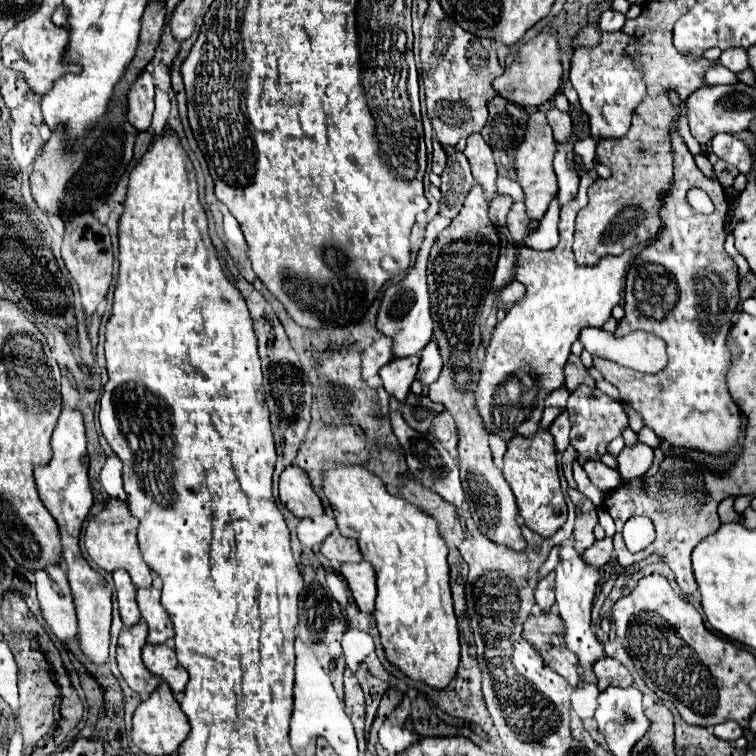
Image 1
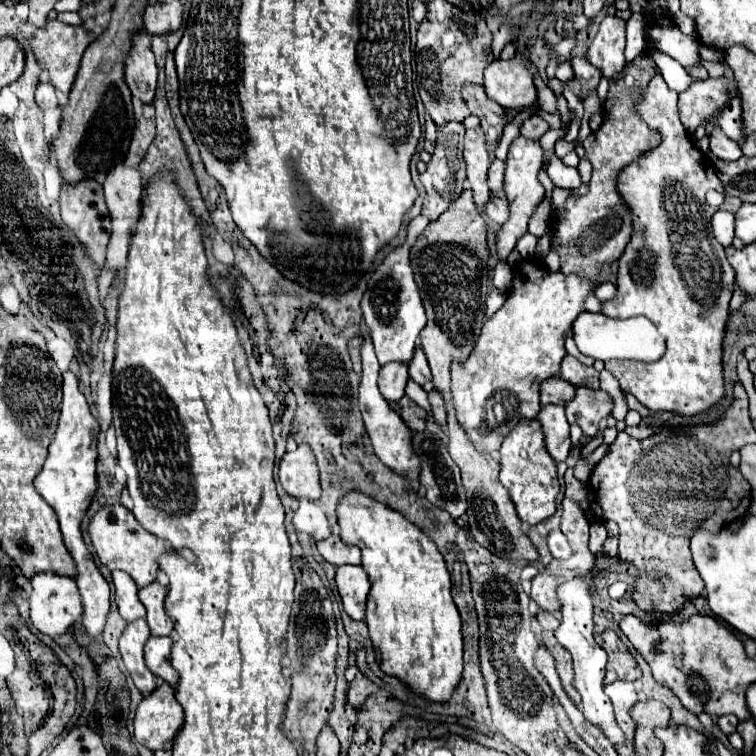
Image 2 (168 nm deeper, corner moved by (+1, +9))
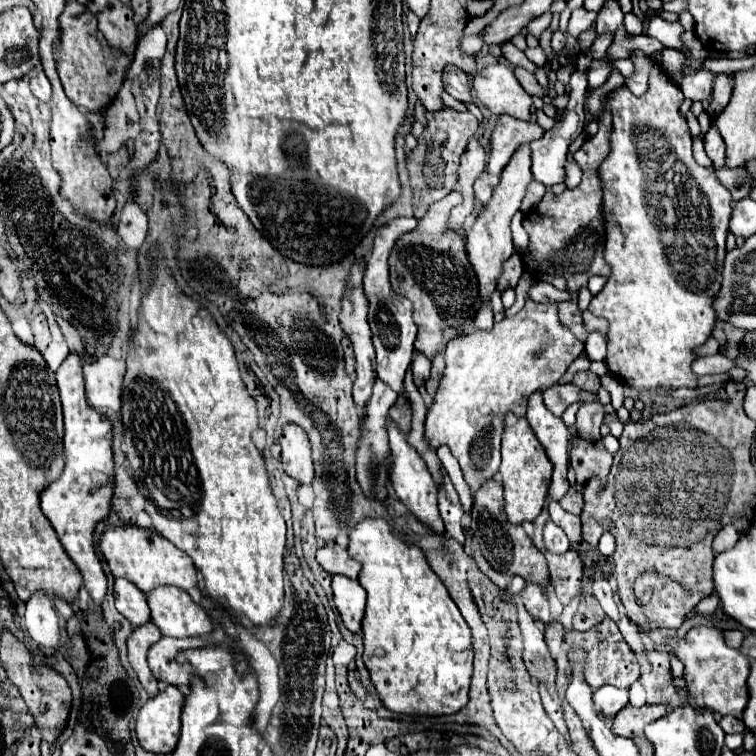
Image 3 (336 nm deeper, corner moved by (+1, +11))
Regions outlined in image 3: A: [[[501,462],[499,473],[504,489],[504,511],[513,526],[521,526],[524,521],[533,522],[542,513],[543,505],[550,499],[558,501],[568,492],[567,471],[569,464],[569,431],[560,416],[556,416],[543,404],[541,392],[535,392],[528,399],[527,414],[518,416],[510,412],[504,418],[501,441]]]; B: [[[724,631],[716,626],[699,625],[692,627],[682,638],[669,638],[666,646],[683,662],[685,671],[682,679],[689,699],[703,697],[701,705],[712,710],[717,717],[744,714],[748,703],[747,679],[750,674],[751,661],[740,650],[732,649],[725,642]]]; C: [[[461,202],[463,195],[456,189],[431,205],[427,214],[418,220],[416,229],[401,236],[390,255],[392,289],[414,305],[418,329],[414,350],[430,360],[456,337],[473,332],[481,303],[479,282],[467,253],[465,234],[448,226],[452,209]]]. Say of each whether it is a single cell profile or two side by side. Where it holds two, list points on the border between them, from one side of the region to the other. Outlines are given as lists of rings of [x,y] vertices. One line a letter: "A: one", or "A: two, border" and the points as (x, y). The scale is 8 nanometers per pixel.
A: two, border (523, 416), (530, 424), (530, 428), (552, 465), (552, 473), (547, 491), (549, 498)
B: one
C: one

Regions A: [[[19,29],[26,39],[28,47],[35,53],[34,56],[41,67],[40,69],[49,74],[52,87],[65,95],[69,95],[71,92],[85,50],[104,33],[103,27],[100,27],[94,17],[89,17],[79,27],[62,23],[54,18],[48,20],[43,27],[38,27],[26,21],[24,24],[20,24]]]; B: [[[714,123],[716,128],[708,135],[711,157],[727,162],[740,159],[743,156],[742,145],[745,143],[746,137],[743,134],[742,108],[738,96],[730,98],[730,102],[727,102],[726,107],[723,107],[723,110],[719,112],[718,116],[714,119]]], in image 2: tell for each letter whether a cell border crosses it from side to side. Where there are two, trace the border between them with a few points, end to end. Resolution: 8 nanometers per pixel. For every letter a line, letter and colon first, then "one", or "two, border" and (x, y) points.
A: one
B: two, border (716, 125), (729, 137), (741, 146)

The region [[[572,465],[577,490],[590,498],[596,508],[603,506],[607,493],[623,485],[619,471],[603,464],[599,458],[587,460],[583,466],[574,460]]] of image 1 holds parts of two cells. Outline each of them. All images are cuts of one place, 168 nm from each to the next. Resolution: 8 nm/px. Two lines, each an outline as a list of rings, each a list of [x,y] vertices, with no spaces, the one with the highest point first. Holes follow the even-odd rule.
[[[599,458],[587,460],[583,469],[588,474],[590,482],[604,493],[610,493],[617,487],[623,485],[619,471],[614,470],[608,465],[603,464]]]
[[[574,460],[572,465],[572,476],[577,490],[579,489],[582,494],[590,498],[592,504],[594,504],[596,508],[603,506],[607,493],[602,492],[602,490],[598,489],[594,484],[592,484],[592,482],[590,482],[590,478],[587,476],[588,474],[586,474],[583,466],[578,463],[578,461]]]

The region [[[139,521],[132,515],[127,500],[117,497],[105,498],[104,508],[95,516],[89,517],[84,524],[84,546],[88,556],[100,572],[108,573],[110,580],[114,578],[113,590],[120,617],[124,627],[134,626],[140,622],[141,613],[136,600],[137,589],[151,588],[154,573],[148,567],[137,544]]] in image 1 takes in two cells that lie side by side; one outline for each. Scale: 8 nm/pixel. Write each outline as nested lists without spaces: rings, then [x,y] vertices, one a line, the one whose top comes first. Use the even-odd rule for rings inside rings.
[[[117,497],[105,498],[104,508],[95,516],[89,517],[84,524],[84,546],[88,556],[100,572],[110,574],[116,569],[123,569],[131,576],[136,588],[151,588],[154,573],[148,567],[137,544],[139,521],[132,515],[127,500]]]
[[[116,569],[109,574],[114,578],[113,590],[116,591],[116,600],[120,617],[124,627],[134,626],[140,622],[141,613],[136,600],[137,588],[131,580],[130,574],[123,569]]]

